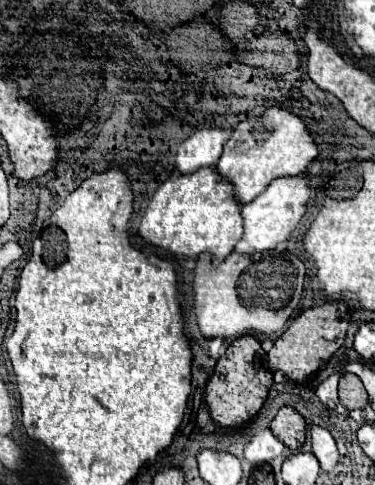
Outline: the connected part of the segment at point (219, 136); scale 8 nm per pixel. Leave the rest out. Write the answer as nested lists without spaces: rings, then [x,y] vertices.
[[[224,128],[196,130],[178,148],[176,168],[182,174],[192,174],[202,166],[214,166],[222,154],[222,146],[226,138],[230,138],[230,130]]]

